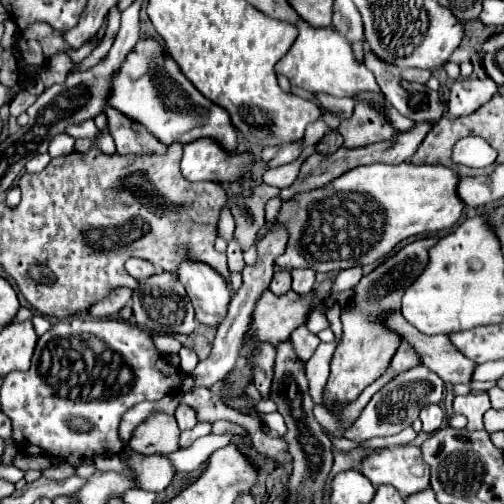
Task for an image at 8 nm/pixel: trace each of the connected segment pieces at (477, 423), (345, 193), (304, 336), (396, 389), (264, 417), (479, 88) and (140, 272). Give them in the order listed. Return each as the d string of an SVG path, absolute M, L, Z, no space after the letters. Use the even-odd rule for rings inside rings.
M468 394L454 398L454 412L464 414L468 418L468 430L482 430L482 416L490 410L488 394Z
M370 164L358 166L342 174L340 178L324 184L322 188L296 194L292 200L282 204L278 220L290 230L286 252L276 258L280 268L312 268L316 272L342 272L352 266L372 264L388 256L402 240L410 236L424 236L432 232L450 230L464 212L464 202L456 194L460 174L448 166L438 164Z
M300 326L300 328L296 330L296 334L292 334L290 338L292 338L292 344L294 344L294 348L296 348L296 354L298 354L298 358L300 358L302 362L306 362L306 360L314 354L314 350L318 348L318 344L320 344L320 340L318 340L316 336L312 336L312 334L306 330L306 326Z
M414 366L412 370L398 374L396 378L392 378L392 382L388 382L382 390L378 390L376 396L372 396L372 400L366 404L358 420L346 430L344 436L354 442L366 442L374 436L398 434L418 418L422 406L438 404L442 400L442 390L444 382L432 370L428 370L426 366Z
M271 412L266 414L257 413L260 421L267 426L270 431L269 434L273 437L282 437L286 433L286 425L283 416L278 412Z
M490 78L486 80L456 80L450 98L448 98L448 112L450 116L466 116L478 110L484 102L488 102L498 92L498 84Z
M130 258L130 260L126 262L126 270L128 270L128 274L134 276L136 280L150 278L150 274L156 272L156 268L154 268L150 262L146 262L146 260L138 260L138 258Z

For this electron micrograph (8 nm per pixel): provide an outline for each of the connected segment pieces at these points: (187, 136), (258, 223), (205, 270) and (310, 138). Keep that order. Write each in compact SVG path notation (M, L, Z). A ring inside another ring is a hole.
M140 40L126 56L120 72L114 76L108 104L128 118L144 124L164 144L188 144L196 138L212 138L224 150L238 148L238 134L224 108L206 100L180 72L176 62L166 56L156 40Z
M268 184L256 186L252 190L252 196L248 196L248 198L228 196L228 202L230 202L228 208L236 220L234 238L240 244L242 252L256 244L258 232L264 226L264 216L266 216L264 206L266 206L268 198L272 198L272 196L278 196L278 188L272 188Z
M190 260L182 262L176 274L186 286L198 322L218 328L224 322L230 304L230 292L224 278L210 266Z
M322 118L317 120L315 123L310 124L305 131L303 140L303 147L315 144L321 140L322 136L330 130L329 126L323 121Z

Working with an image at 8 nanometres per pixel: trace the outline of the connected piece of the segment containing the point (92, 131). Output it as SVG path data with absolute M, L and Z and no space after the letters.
M88 120L88 122L80 122L80 124L68 126L66 134L72 136L72 138L92 138L92 136L98 134L98 128L94 126L94 120Z

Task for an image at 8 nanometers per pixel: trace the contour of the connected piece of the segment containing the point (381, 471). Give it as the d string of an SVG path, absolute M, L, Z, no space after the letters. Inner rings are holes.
M414 444L380 448L366 454L360 462L360 472L374 482L374 486L390 484L404 496L428 488L430 480L430 470L420 448Z

